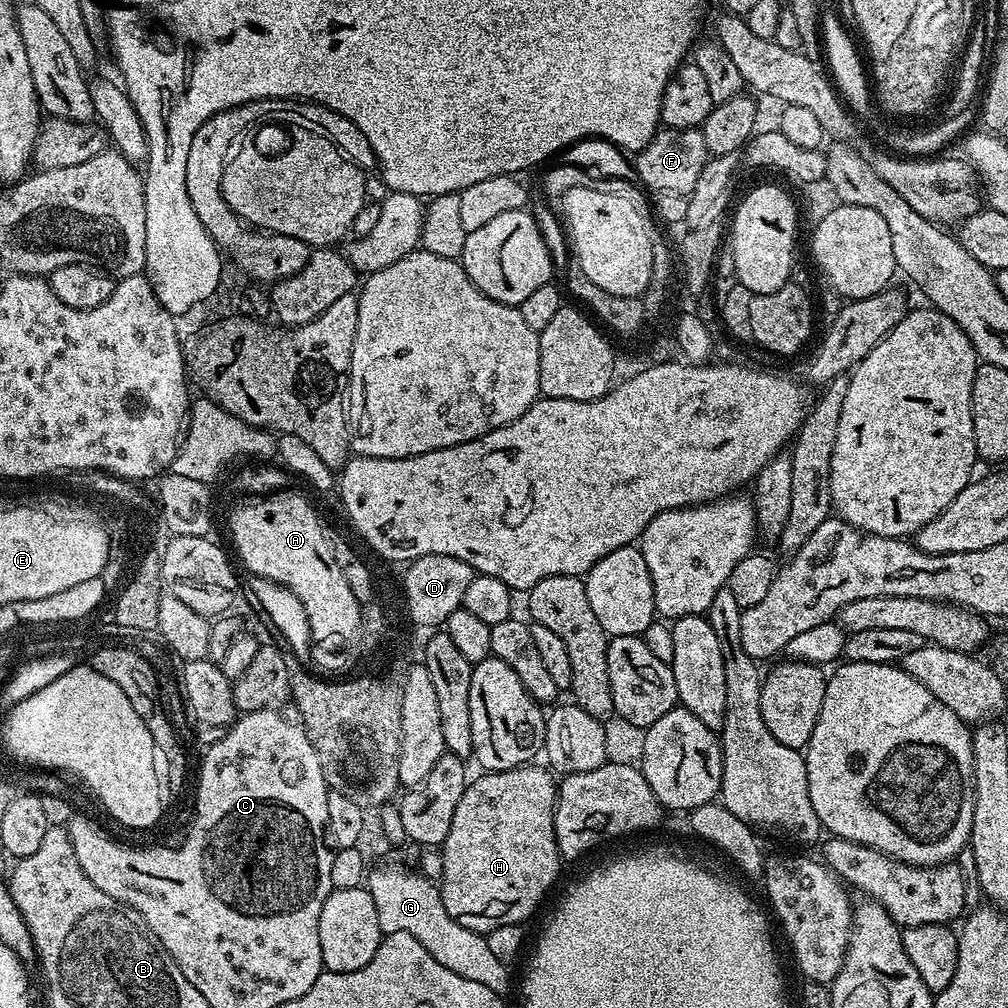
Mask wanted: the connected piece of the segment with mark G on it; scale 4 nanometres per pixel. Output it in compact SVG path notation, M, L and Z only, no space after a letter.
M373 867L366 876L368 893L374 898L374 906L378 910L378 926L381 933L405 932L414 934L422 946L434 958L434 962L442 962L446 970L454 970L462 978L470 978L470 982L482 982L482 986L490 986L494 994L507 997L508 987L512 980L508 977L509 965L502 963L490 950L487 935L466 930L450 914L446 914L446 906L442 906L440 889L424 876L416 872L407 872L404 868Z

